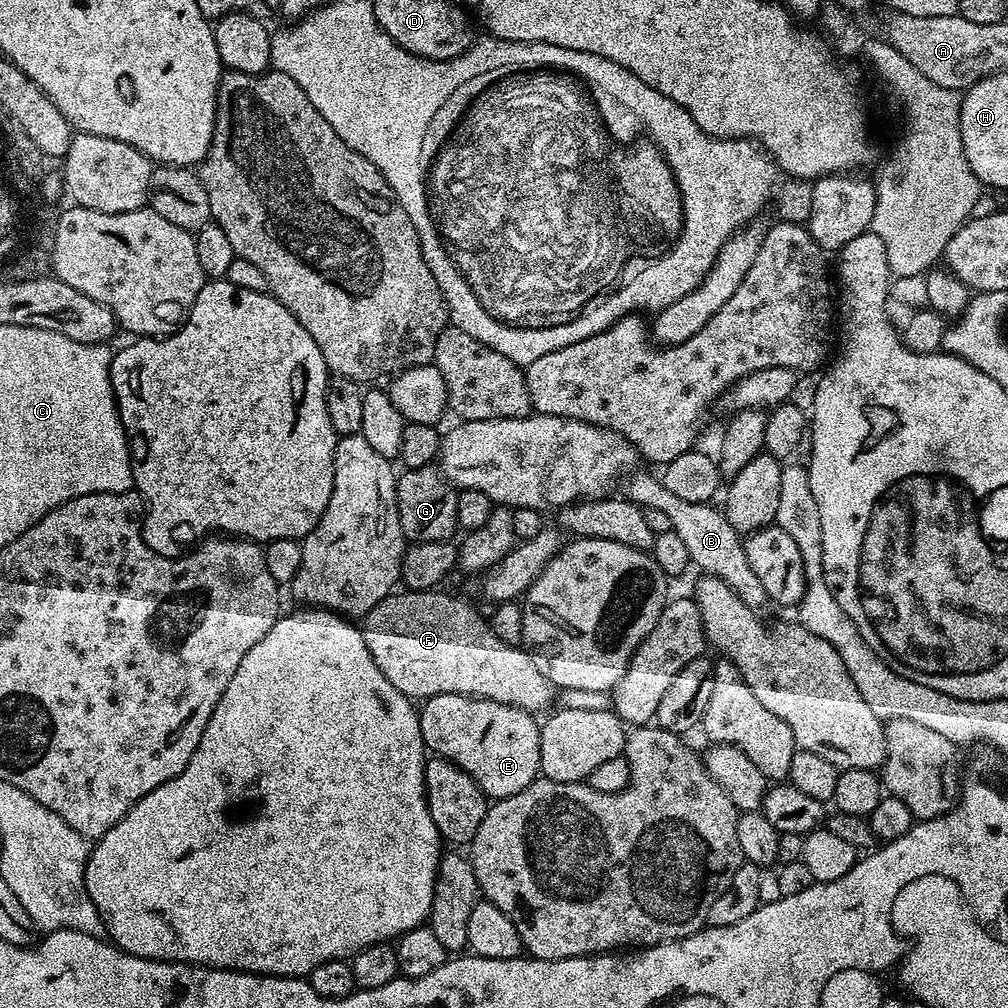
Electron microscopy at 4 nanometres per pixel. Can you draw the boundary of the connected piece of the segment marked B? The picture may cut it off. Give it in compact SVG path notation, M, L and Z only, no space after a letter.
M633 471L625 481L627 499L642 508L654 508L664 511L670 516L672 531L678 534L678 538L686 545L692 558L692 564L699 567L705 575L718 577L726 582L744 602L754 609L761 609L762 604L767 603L767 595L762 587L762 582L758 576L750 570L750 564L745 556L745 548L741 535L730 526L730 522L718 509L711 503L690 503L676 497L675 494L667 490L663 479L660 479L648 472Z

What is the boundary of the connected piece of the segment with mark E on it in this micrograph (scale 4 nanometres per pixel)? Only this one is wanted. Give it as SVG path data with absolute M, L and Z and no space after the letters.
M438 694L423 701L418 715L425 749L470 774L493 801L526 790L540 776L540 724L533 713L478 696Z

